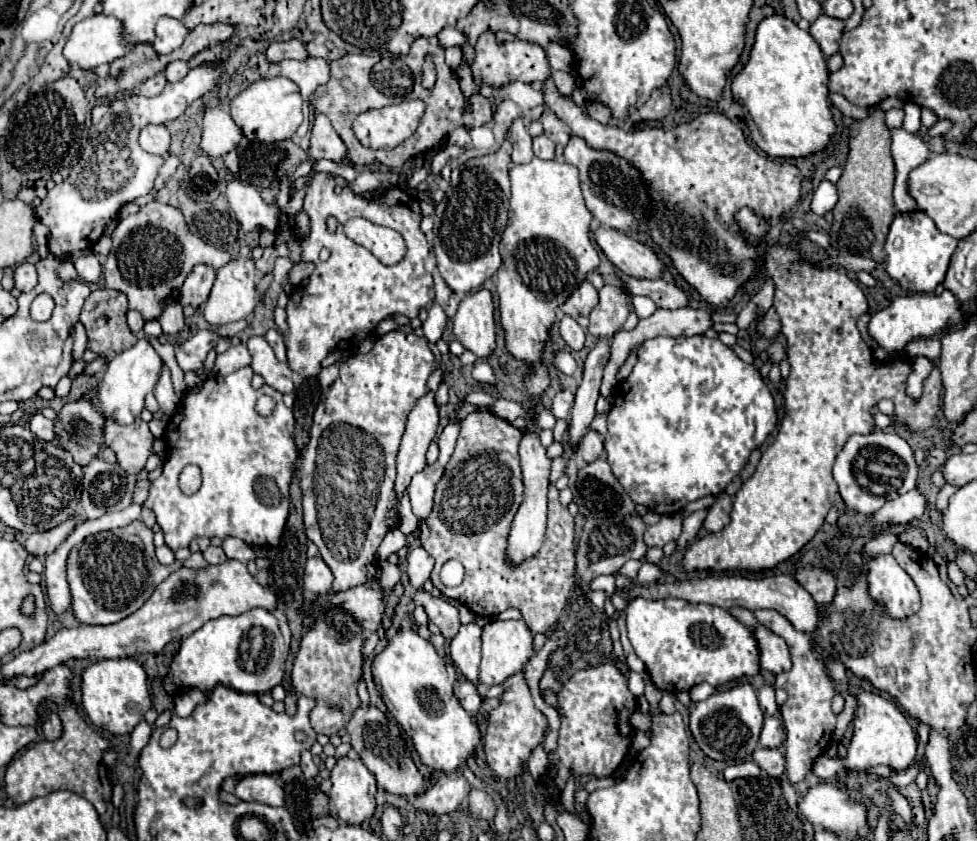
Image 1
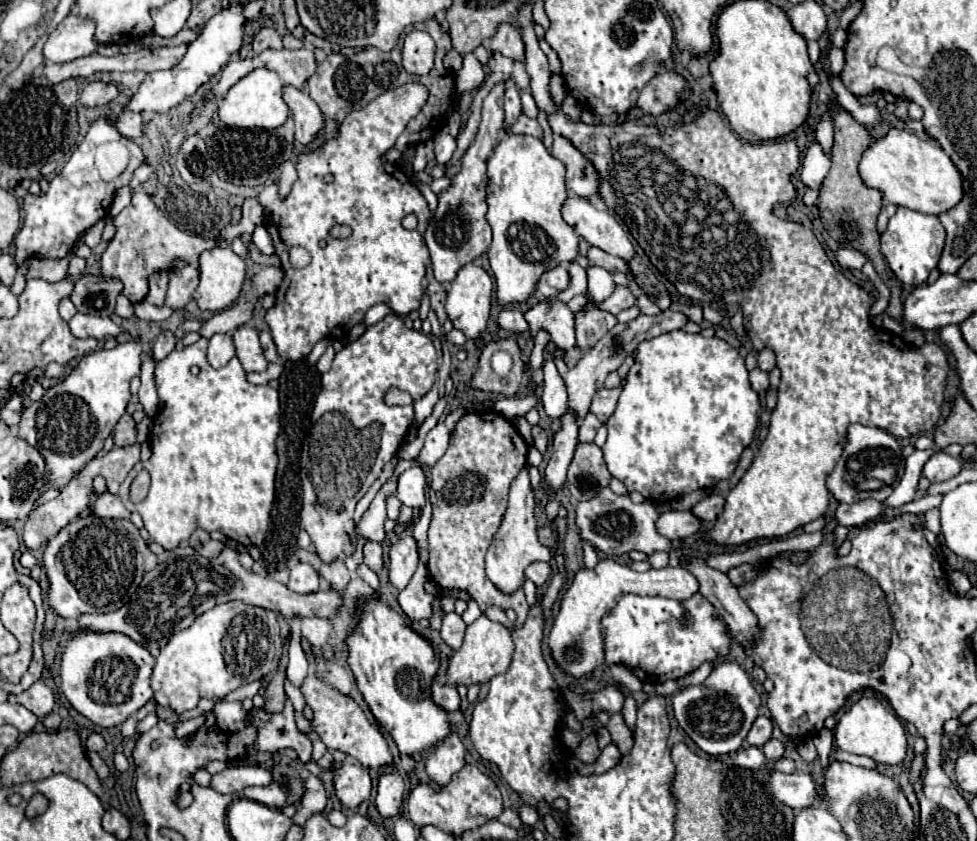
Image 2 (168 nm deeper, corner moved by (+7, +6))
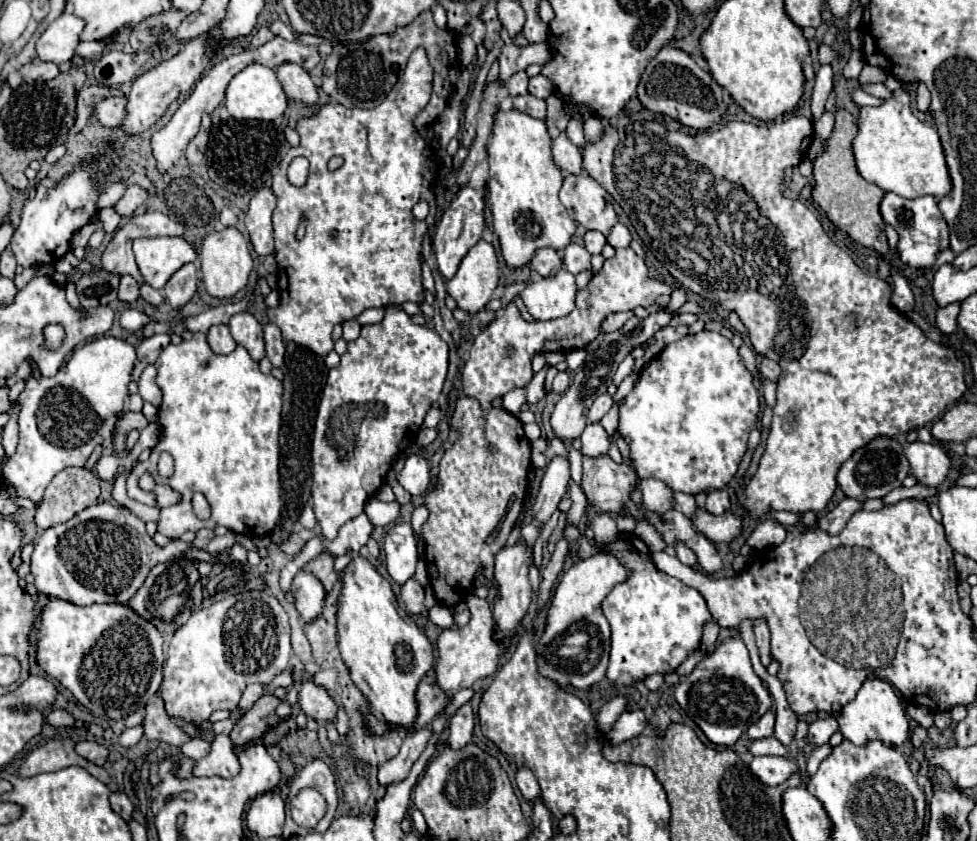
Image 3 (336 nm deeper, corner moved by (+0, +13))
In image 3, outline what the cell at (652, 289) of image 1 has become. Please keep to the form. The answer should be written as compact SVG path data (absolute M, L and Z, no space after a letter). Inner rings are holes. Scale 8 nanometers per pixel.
M586 231L584 233L584 247L590 253L602 253L604 245L606 245L606 237L600 231Z

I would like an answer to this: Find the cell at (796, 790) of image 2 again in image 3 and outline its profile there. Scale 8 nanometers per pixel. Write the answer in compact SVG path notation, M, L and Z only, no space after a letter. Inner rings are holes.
M774 755L754 757L748 767L762 783L766 783L770 787L786 781L794 771L798 771L798 765L792 759L774 757Z

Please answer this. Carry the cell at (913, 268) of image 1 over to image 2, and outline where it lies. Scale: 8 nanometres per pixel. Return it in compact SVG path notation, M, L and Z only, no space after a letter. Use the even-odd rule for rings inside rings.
M897 208L895 216L889 218L887 230L881 234L881 252L887 260L887 266L905 286L925 284L929 272L937 268L943 246L945 246L945 230L939 218L919 214L909 208Z

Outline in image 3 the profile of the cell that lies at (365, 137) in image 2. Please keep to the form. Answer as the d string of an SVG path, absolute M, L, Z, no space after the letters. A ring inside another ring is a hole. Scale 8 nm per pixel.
M418 47L410 59L408 59L408 67L404 71L404 75L396 81L396 85L392 87L392 91L388 93L386 101L374 109L370 109L368 113L362 111L362 109L346 109L344 105L340 103L324 103L320 105L320 109L312 115L312 117L302 117L298 123L296 123L296 131L300 135L300 143L298 147L292 147L286 157L282 159L280 163L280 173L274 177L274 183L272 183L272 191L276 193L278 197L278 205L274 209L274 215L272 215L272 223L274 223L274 241L275 250L274 257L276 257L276 263L278 263L278 285L276 285L276 291L280 293L280 303L278 307L274 309L268 309L268 319L270 323L278 325L280 331L282 331L282 339L284 341L294 341L310 351L314 351L316 355L320 357L326 357L332 349L334 349L334 341L332 341L332 329L336 323L344 323L344 321L350 321L350 319L356 319L364 309L370 309L370 307L386 307L386 305L394 305L394 303L404 303L404 301L414 301L414 303L420 303L424 301L424 295L422 295L422 281L420 281L420 249L422 249L422 239L424 239L424 233L428 231L430 225L434 225L434 219L436 219L436 201L435 193L433 191L433 183L438 180L438 161L435 157L433 150L429 147L428 143L418 135L416 127L414 127L414 117L426 107L426 103L430 101L430 93L432 93L432 67L429 63L428 57L426 57L426 51L422 47ZM298 155L304 155L308 161L310 161L310 175L308 175L308 183L304 187L294 187L288 183L286 179L286 167L288 163L298 157ZM332 155L340 155L344 157L344 163L340 169L334 169L330 171L328 169L328 161ZM420 201L428 201L430 205L430 215L416 223L412 219L412 207ZM300 217L306 217L306 233L302 239L296 239L296 229L300 225Z

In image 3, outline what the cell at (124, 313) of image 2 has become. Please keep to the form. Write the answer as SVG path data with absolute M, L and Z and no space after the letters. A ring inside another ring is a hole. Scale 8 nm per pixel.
M122 275L120 277L120 287L118 287L118 299L126 301L126 303L134 303L138 297L140 297L138 283L130 275Z

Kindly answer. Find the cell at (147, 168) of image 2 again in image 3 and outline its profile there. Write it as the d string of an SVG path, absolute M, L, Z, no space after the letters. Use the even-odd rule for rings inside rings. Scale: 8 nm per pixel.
M116 181L116 183L112 183L112 185L98 197L98 209L114 207L114 205L118 203L118 199L122 197L124 191L126 191L126 181Z

